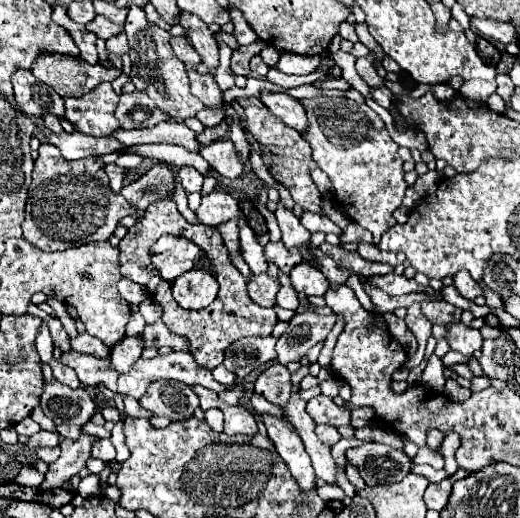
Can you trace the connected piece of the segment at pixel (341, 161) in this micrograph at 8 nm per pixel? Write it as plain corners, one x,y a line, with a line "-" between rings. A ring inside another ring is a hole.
338,97
302,99
308,115
308,127
302,137
310,143
312,159
330,177
336,201
346,215
372,233
372,243
378,245
384,231
396,225
392,213
400,207
406,191
402,159
398,145
392,141
384,121
366,105

